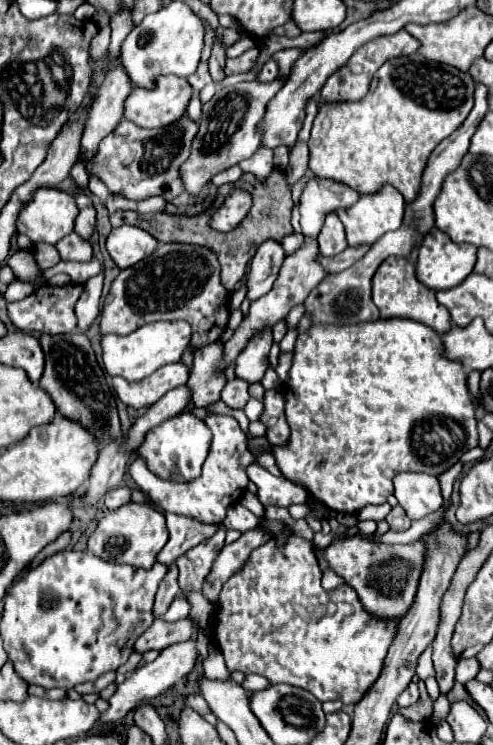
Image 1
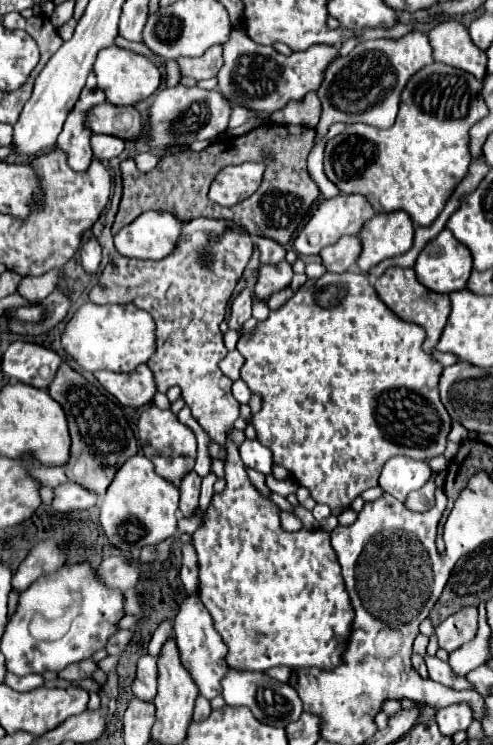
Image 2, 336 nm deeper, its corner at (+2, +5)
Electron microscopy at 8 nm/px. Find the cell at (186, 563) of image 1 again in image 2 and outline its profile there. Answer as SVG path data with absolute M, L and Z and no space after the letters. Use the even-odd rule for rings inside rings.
M190 471L182 477L180 483L180 513L184 517L192 517L194 509L198 507L198 497L200 497L200 477L196 471Z

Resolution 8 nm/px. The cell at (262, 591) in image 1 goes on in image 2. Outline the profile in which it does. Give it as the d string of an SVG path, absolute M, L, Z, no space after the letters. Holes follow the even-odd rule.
M227 437L225 448L226 487L224 491L214 493L202 525L192 533L192 545L196 547L200 561L198 593L228 647L226 663L228 667L250 671L266 671L278 665L330 671L340 665L340 655L346 647L354 617L340 575L340 565L330 545L330 533L322 529L300 529L296 533L284 531L280 525L280 509L250 483L238 455L238 445Z

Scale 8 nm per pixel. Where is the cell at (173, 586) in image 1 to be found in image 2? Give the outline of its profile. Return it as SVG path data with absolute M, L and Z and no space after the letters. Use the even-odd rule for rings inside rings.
M156 405L146 407L142 411L142 415L140 415L140 421L138 421L138 439L140 439L142 453L146 457L150 457L150 461L156 467L156 471L162 477L166 477L168 481L174 481L178 485L180 479L184 477L184 473L194 469L194 459L196 459L194 433L190 431L190 427L182 425L178 421L178 417L170 409L162 411Z

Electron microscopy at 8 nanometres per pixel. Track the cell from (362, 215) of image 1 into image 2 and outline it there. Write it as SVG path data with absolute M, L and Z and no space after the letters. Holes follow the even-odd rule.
M380 213L374 215L366 229L360 233L362 253L358 257L358 267L362 273L368 273L372 267L384 259L404 255L412 247L414 223L408 213Z

